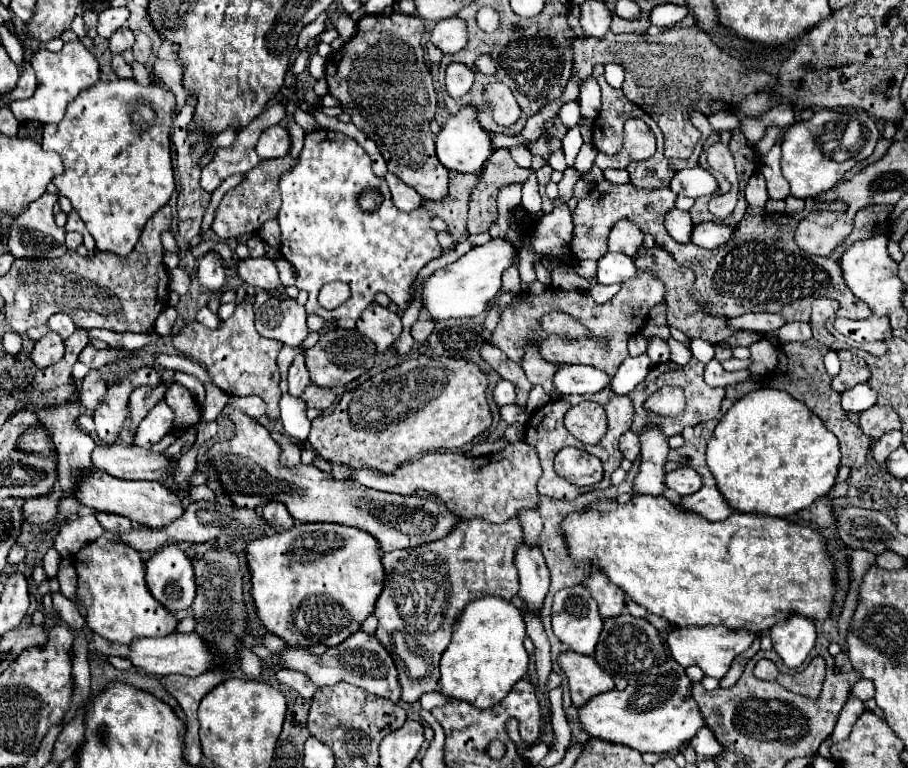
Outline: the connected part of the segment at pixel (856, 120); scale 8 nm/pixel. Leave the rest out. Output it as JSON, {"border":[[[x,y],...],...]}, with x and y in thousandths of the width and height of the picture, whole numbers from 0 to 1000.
{"border":[[[904,142],[891,158],[871,163],[860,186],[860,223],[871,241],[871,254],[889,259],[917,246],[933,223],[961,199],[966,181],[964,158],[948,142]]]}

